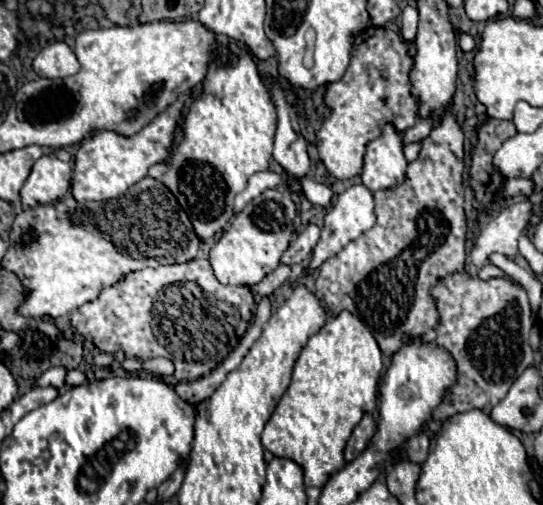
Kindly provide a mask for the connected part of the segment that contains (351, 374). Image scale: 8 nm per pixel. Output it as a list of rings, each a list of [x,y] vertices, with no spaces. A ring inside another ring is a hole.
[[[342,311],[340,315],[328,319],[326,325],[316,335],[312,335],[302,349],[292,373],[292,383],[264,427],[262,445],[276,457],[296,461],[304,469],[306,487],[324,487],[330,475],[344,467],[342,453],[352,429],[364,413],[372,413],[378,405],[378,381],[382,367],[382,351],[366,325],[360,323],[360,319],[356,319],[348,311]]]

